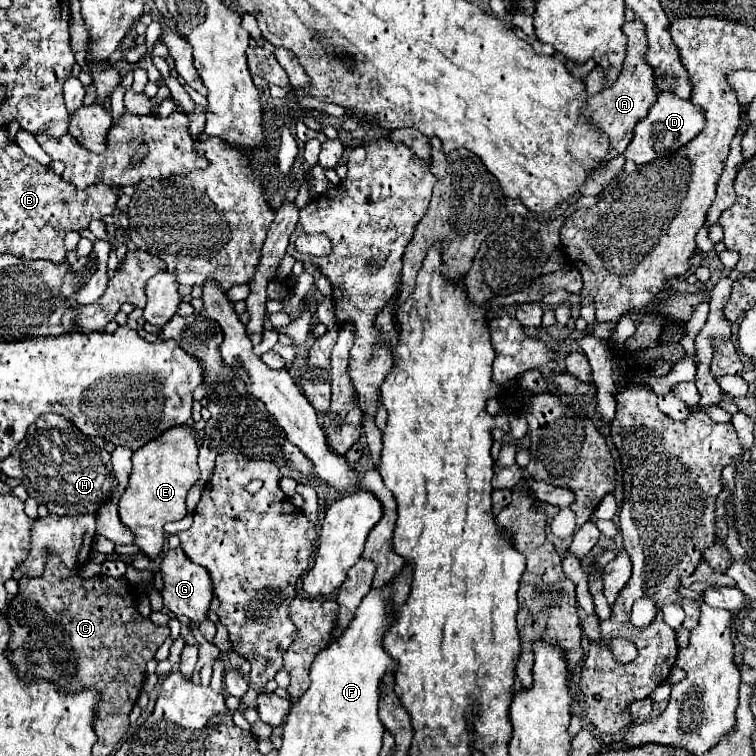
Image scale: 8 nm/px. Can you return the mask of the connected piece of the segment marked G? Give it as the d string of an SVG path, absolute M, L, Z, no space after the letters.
M178 546L178 548L170 548L160 564L160 576L162 576L162 582L164 582L164 590L162 590L162 598L164 598L164 606L172 612L172 614L184 614L188 616L192 622L200 624L206 620L206 610L214 598L214 592L212 592L212 584L210 584L210 578L208 578L208 572L202 568L202 566L196 566L192 564L184 550Z

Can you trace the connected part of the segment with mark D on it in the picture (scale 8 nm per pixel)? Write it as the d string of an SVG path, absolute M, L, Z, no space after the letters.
M668 92L658 94L658 100L650 108L648 116L640 124L636 124L634 138L628 144L624 158L632 160L636 164L646 164L660 156L666 156L668 152L676 152L680 146L684 146L694 136L698 136L702 132L704 124L706 124L706 120L704 120L702 112L690 100L680 100L678 96L672 96Z

